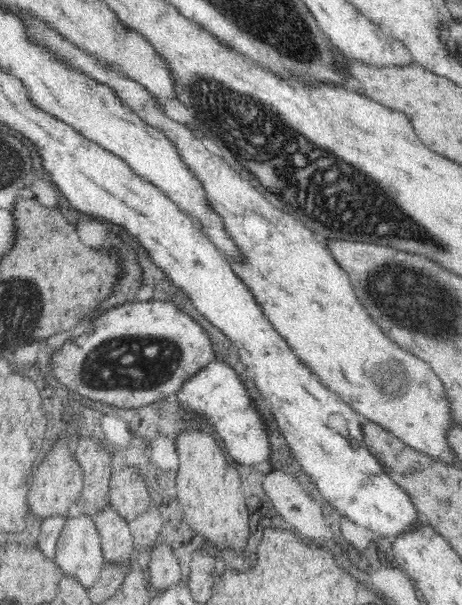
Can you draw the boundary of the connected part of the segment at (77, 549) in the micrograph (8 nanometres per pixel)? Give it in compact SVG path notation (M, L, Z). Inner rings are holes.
M84 514L68 517L57 541L53 561L64 576L73 576L86 589L94 585L105 560L93 519Z

